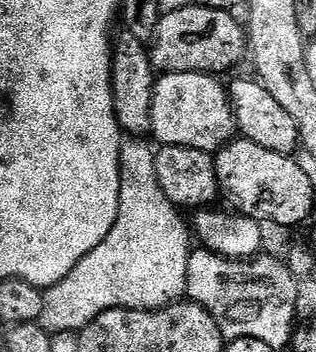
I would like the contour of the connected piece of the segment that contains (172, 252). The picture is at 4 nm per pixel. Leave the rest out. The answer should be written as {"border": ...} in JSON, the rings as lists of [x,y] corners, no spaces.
{"border":[[[130,136],[125,139],[122,148],[122,187],[120,188],[120,204],[118,205],[118,219],[116,224],[112,224],[112,232],[108,232],[108,236],[104,236],[104,240],[100,244],[96,244],[96,248],[92,248],[92,252],[88,252],[88,256],[84,256],[84,260],[80,260],[76,264],[76,268],[72,268],[72,272],[68,272],[68,276],[64,276],[64,280],[60,280],[60,284],[49,287],[44,293],[44,312],[40,312],[40,320],[38,325],[44,327],[49,334],[81,332],[83,328],[92,320],[96,320],[96,316],[100,316],[105,310],[159,310],[165,306],[171,306],[173,302],[179,301],[187,293],[186,281],[188,280],[188,262],[192,251],[192,230],[186,222],[181,218],[179,207],[173,206],[168,200],[168,196],[164,196],[164,192],[160,188],[160,184],[156,180],[156,164],[154,163],[154,155],[156,153],[153,145],[146,146],[147,139],[142,136]]]}

